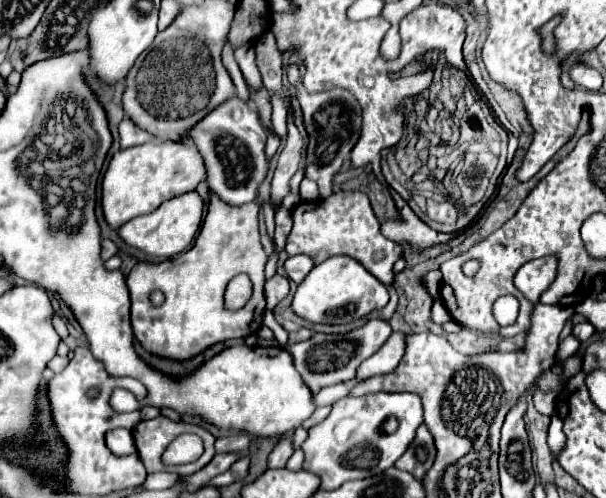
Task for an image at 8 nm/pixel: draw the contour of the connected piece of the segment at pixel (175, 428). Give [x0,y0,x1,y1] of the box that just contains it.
[134,415,216,474]

